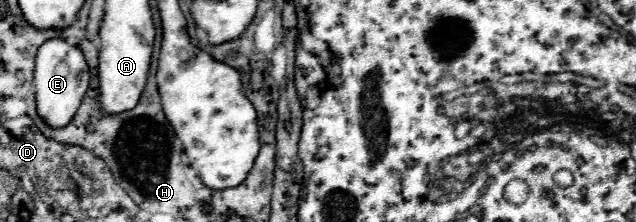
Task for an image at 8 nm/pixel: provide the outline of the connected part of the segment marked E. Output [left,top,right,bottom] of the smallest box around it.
[34,39,90,127]

